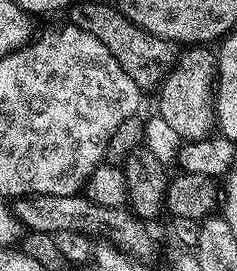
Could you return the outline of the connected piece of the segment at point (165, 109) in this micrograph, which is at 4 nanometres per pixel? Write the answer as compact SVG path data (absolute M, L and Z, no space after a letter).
M189 47L180 54L169 78L161 85L156 112L181 137L182 142L199 141L214 132L217 119L215 78L217 53L209 47Z

